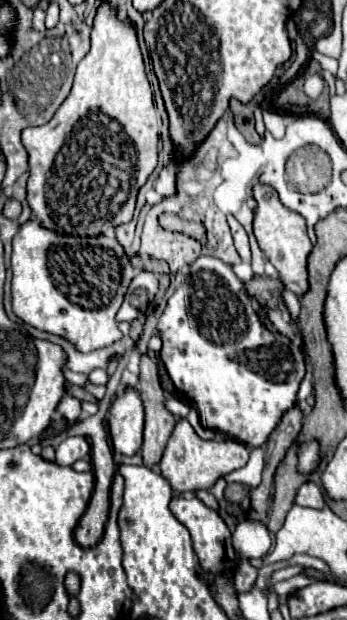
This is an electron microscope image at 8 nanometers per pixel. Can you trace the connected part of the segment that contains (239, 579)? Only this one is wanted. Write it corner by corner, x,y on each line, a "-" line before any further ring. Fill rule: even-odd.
242,558
238,562
236,572
234,572
234,588
236,588
236,594
242,594
242,592
252,590
252,586
256,584
256,578
258,578
258,568
250,566
250,562
246,558

